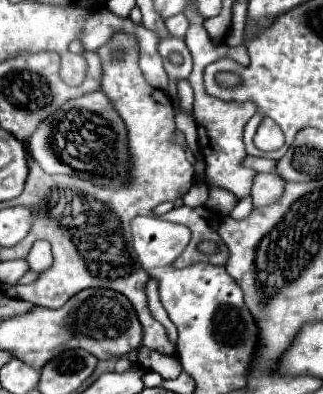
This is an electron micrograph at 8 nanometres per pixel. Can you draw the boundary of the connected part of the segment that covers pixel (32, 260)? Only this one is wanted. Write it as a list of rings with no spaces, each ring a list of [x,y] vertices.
[[[37,241],[31,247],[31,251],[27,255],[27,261],[29,261],[29,269],[31,271],[43,271],[43,269],[47,269],[53,263],[51,245],[47,241]]]

